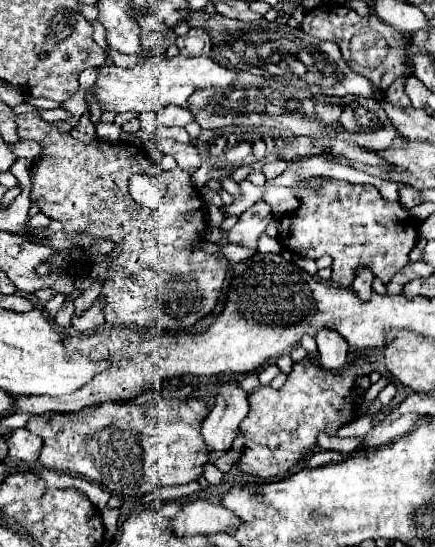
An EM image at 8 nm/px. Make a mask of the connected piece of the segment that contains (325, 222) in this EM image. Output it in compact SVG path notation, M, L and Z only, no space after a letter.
M337 179L327 181L321 195L305 195L301 207L293 211L293 217L285 217L281 223L279 241L283 247L289 247L293 237L293 253L297 255L309 259L331 255L331 281L341 287L353 283L359 263L371 267L375 277L387 285L391 277L409 263L409 251L417 243L417 219L411 217L409 211L405 215L401 203L385 201L373 185L351 185Z

